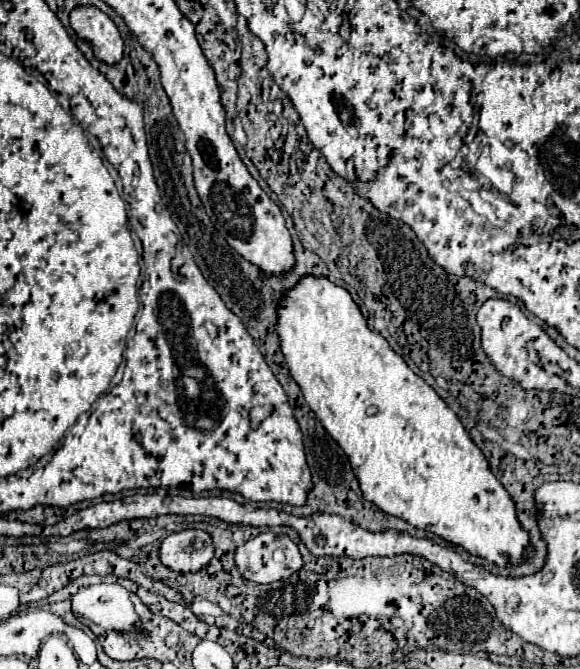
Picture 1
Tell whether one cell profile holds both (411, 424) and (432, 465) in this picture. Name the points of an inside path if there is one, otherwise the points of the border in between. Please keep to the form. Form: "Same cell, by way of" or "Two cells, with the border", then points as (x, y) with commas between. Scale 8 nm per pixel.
Same cell, by way of (424, 425)

